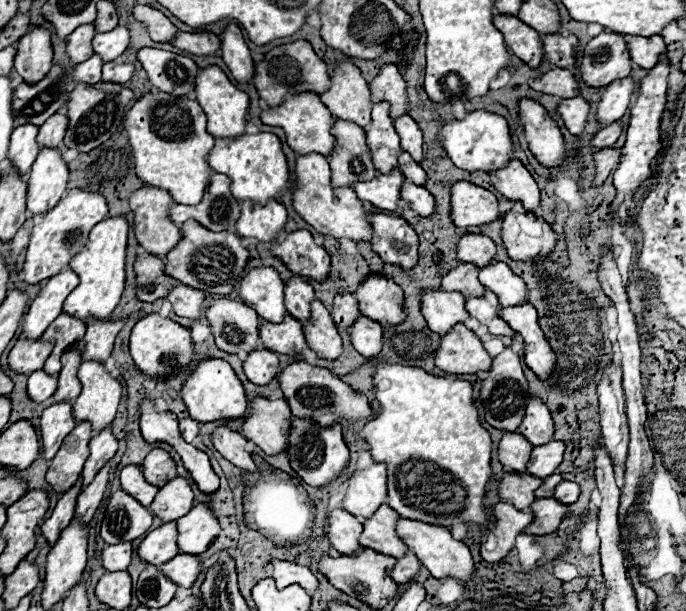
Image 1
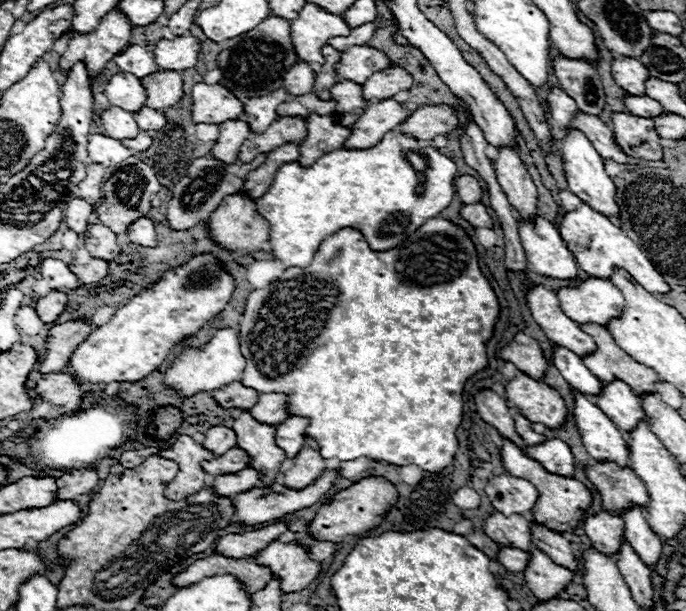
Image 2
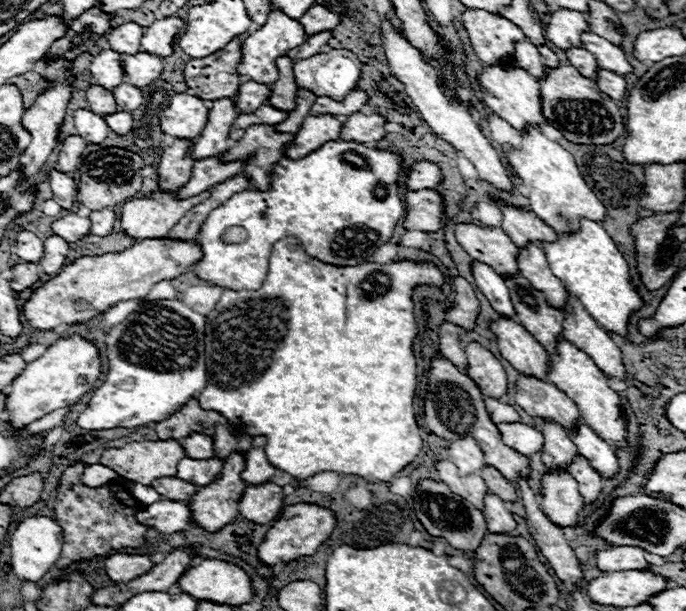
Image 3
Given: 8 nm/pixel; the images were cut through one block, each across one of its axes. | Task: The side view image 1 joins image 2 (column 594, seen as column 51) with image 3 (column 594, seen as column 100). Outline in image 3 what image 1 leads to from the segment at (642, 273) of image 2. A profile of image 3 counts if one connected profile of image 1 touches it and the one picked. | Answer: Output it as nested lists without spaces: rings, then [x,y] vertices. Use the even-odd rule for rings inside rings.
[[[528,126],[526,132],[520,132],[522,146],[512,148],[508,152],[508,164],[514,168],[516,176],[522,180],[522,184],[528,188],[530,196],[530,208],[536,216],[542,216],[546,224],[550,224],[556,232],[570,232],[574,230],[574,216],[586,216],[588,220],[602,222],[606,216],[606,210],[602,202],[590,192],[588,184],[582,180],[574,158],[556,142],[550,142],[538,128]]]

